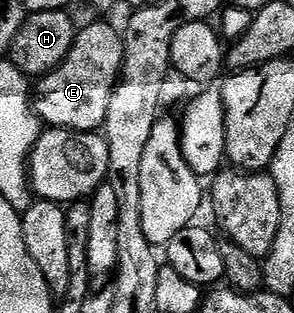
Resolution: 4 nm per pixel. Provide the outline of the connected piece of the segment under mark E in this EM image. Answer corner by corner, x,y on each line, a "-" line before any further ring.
88,24
85,28
81,27
76,33
76,41
70,46
70,54
66,54
66,58
57,66
56,71
52,72
49,76
43,77
43,79
37,83
40,84
37,88
35,85
34,111
36,115
40,117
41,121
43,121
48,128
65,128
68,132
96,132
97,130
103,129
106,110
110,110
110,98
112,97
112,93
116,91
116,82
120,79
120,68
122,65
124,65
124,42
121,33
117,31
117,29
115,32
108,24

